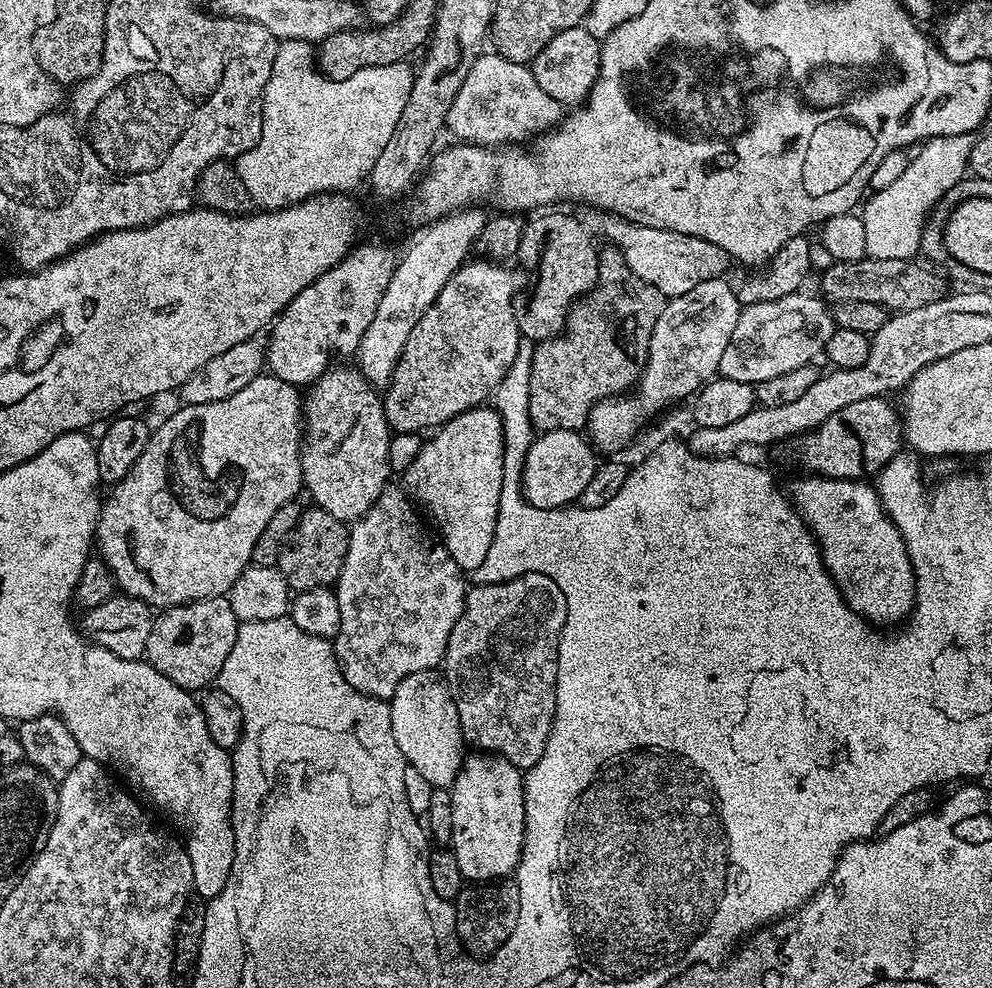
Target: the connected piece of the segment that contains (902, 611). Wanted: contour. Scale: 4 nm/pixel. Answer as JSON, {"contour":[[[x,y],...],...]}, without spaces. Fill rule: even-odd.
{"contour":[[[805,475],[790,491],[790,499],[800,513],[816,543],[820,545],[820,556],[824,567],[832,575],[848,605],[854,612],[864,617],[869,624],[896,624],[900,626],[912,615],[916,603],[916,575],[912,573],[912,563],[906,550],[906,542],[894,526],[892,519],[884,511],[880,495],[871,483],[860,480],[831,480],[822,476]]]}

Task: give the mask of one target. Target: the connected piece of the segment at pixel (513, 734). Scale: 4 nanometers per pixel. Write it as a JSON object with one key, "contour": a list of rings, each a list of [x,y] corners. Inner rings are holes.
{"contour":[[[531,572],[506,582],[477,584],[467,589],[464,612],[444,651],[442,677],[457,706],[465,741],[473,749],[506,758],[521,770],[533,768],[542,758],[556,713],[558,642],[567,613],[566,598],[558,590],[558,582],[546,574]]]}

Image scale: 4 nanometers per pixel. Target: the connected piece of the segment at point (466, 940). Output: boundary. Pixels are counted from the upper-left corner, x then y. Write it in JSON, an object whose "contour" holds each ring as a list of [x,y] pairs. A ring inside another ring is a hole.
{"contour":[[[512,878],[495,882],[476,882],[458,893],[454,907],[456,932],[460,935],[465,952],[477,958],[488,958],[501,951],[506,938],[514,934],[520,909],[520,885]]]}

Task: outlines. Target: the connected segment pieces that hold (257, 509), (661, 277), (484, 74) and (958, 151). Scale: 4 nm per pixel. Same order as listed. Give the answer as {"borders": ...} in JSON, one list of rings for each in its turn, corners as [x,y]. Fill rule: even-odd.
{"borders":[[[[261,374],[254,378],[238,394],[230,394],[222,402],[209,404],[185,404],[177,407],[173,416],[168,416],[160,425],[155,425],[152,437],[146,442],[146,450],[138,457],[138,462],[107,493],[100,506],[100,521],[96,523],[94,548],[100,559],[104,561],[115,580],[115,587],[125,596],[133,596],[146,602],[153,609],[163,610],[173,608],[175,604],[192,604],[195,600],[205,600],[211,596],[227,594],[237,578],[244,573],[245,568],[252,564],[254,542],[258,542],[262,530],[266,530],[266,522],[274,518],[280,507],[286,506],[298,494],[304,483],[302,466],[300,465],[300,450],[302,447],[302,392],[299,387],[290,382],[282,382],[282,378],[271,374]]],[[[605,220],[608,221],[604,224],[604,232],[626,258],[626,266],[630,266],[630,270],[634,270],[634,274],[638,274],[642,282],[657,288],[665,298],[686,294],[686,290],[694,290],[698,282],[721,279],[728,264],[730,265],[730,258],[722,250],[722,246],[714,246],[714,242],[706,242],[690,234],[631,224],[629,220]]],[[[485,50],[480,57],[470,66],[470,74],[462,81],[462,87],[458,94],[454,94],[454,102],[448,111],[447,131],[456,135],[455,139],[460,142],[482,144],[485,146],[512,146],[517,142],[524,142],[527,136],[535,137],[549,130],[555,129],[556,125],[566,115],[565,105],[559,104],[534,78],[531,67],[518,62],[510,62],[510,58],[502,58],[496,52]]],[[[936,136],[919,145],[917,156],[909,159],[906,171],[886,190],[872,192],[863,201],[860,221],[866,226],[866,250],[873,260],[878,258],[913,259],[924,240],[924,223],[929,223],[932,208],[946,190],[965,179],[973,137]]]]}

